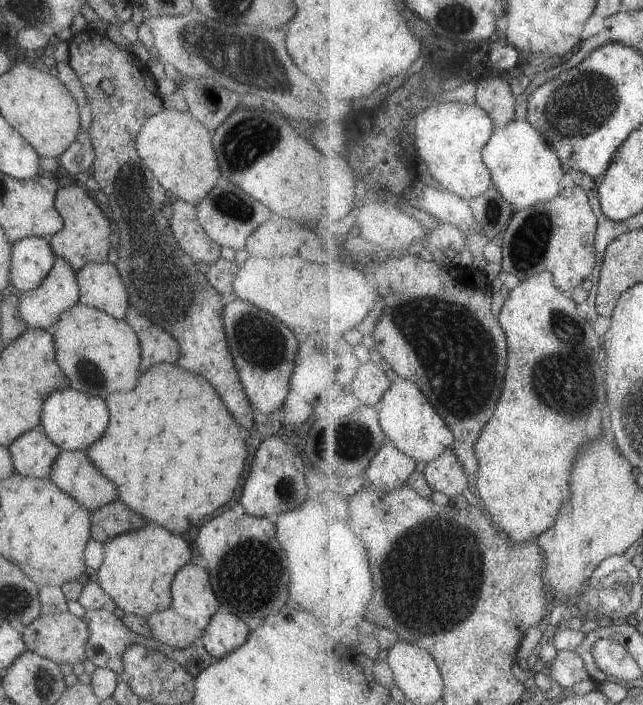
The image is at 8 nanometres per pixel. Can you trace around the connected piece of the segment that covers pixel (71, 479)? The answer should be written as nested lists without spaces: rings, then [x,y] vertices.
[[[60,450],[51,465],[49,480],[90,512],[117,498],[115,484],[93,468],[86,451]]]

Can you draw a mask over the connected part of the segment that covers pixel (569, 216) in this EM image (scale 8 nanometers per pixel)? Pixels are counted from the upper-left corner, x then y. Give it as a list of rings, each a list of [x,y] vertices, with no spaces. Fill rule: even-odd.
[[[581,186],[564,188],[560,196],[548,202],[541,202],[529,208],[516,210],[503,235],[504,260],[502,274],[509,282],[517,282],[533,278],[548,271],[554,275],[554,283],[571,292],[584,280],[591,278],[597,264],[596,233],[598,232],[598,212],[593,209],[588,191]]]

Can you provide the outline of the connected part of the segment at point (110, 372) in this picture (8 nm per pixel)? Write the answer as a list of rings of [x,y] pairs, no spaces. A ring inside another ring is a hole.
[[[77,302],[61,312],[51,333],[56,363],[69,379],[71,389],[104,399],[112,392],[127,392],[137,386],[140,344],[124,318],[117,320],[98,308]]]

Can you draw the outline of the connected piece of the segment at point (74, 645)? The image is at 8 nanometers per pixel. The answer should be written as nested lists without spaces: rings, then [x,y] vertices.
[[[69,611],[54,615],[39,615],[22,631],[22,639],[26,650],[45,657],[55,663],[77,664],[85,660],[85,643],[89,631],[81,617],[75,617]]]

